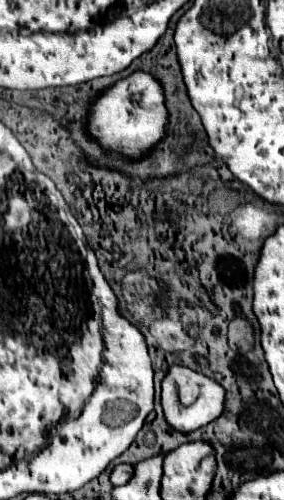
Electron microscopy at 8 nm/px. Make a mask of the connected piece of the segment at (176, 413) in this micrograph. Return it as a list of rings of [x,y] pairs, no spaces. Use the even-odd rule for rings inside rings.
[[[171,366],[161,382],[161,404],[165,412],[165,420],[179,432],[193,432],[211,420],[215,420],[223,412],[225,390],[213,378],[199,374],[187,366]]]

